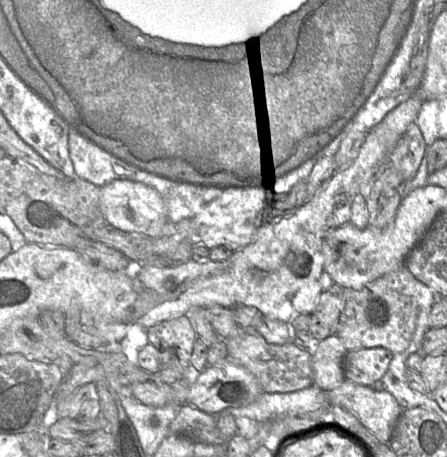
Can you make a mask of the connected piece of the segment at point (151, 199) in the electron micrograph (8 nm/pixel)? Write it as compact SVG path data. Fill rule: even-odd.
M113 180L99 190L99 208L106 223L120 231L157 237L169 222L167 207L159 193L140 182Z

